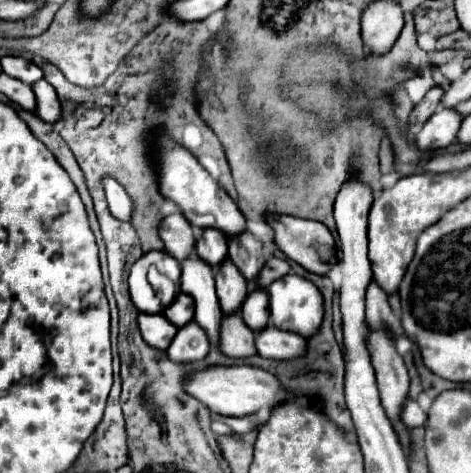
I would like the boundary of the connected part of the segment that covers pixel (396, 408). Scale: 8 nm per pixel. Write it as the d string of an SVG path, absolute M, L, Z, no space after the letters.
M370 329L370 355L372 355L372 365L376 369L376 379L378 379L378 389L380 389L380 399L382 399L382 407L386 411L386 415L390 417L390 423L394 425L394 431L404 447L406 453L410 453L410 429L406 425L402 425L402 407L408 399L408 387L410 387L410 379L408 379L408 371L406 365L402 361L402 357L398 355L396 347L394 347L394 339L390 333L384 331L374 331Z

